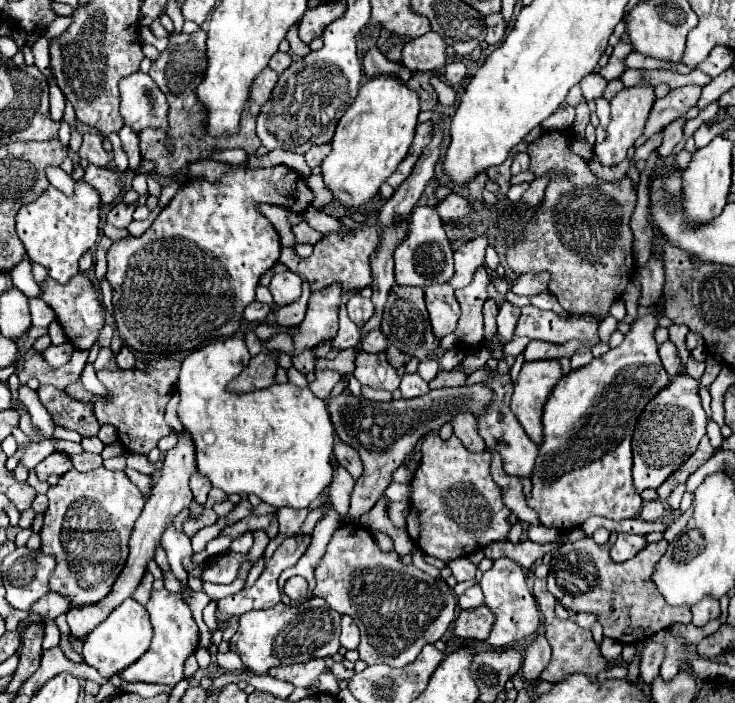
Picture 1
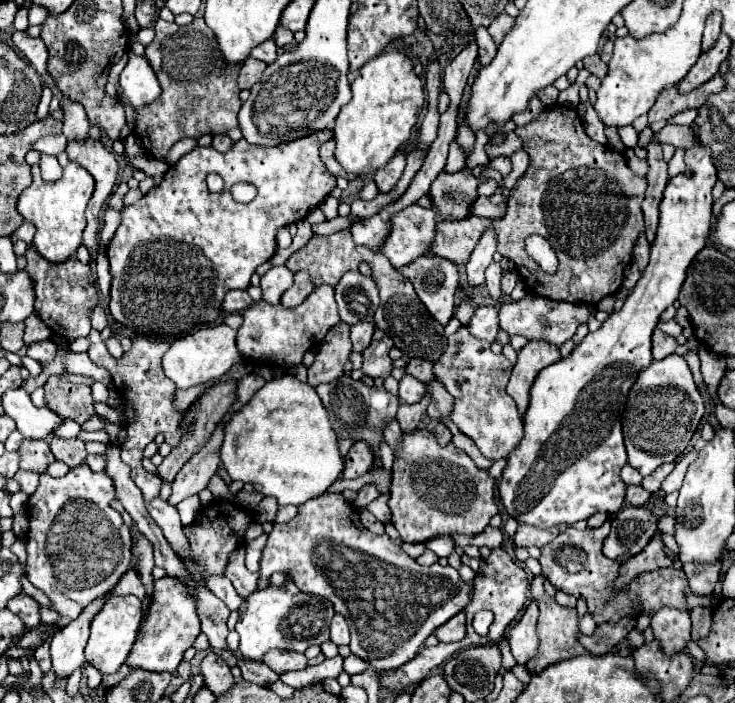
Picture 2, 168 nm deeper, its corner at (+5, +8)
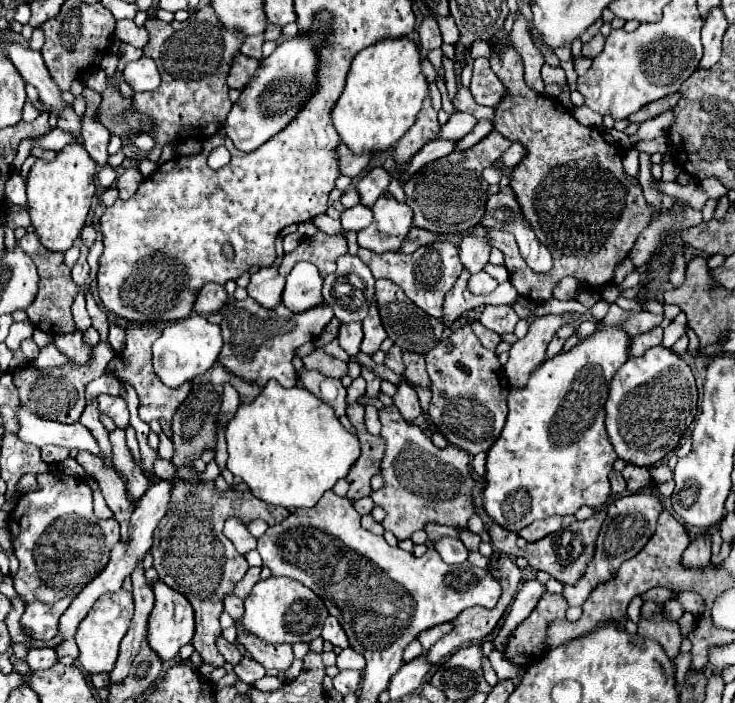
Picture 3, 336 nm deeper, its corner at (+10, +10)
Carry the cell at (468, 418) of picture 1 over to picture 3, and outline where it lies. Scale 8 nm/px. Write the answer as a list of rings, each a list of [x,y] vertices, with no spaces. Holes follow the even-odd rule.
[[[403,352],[403,364],[405,364],[405,378],[411,384],[419,384],[423,388],[429,386],[429,378],[427,378],[427,372],[425,372],[425,358],[423,358],[423,354]]]

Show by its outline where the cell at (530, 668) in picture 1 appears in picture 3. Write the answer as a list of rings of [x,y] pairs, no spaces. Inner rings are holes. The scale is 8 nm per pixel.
[[[537,578],[523,582],[523,586],[517,592],[515,602],[513,602],[513,606],[511,606],[507,618],[505,618],[505,624],[503,624],[501,632],[499,632],[499,636],[493,640],[493,644],[495,644],[495,648],[499,652],[505,650],[509,634],[533,612],[533,608],[537,606],[537,602],[539,602],[539,598],[541,598],[543,592],[545,592],[545,584],[541,584]]]

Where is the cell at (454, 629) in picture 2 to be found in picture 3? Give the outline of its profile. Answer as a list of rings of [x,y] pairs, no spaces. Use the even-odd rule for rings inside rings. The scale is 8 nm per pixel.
[[[447,622],[447,624],[441,624],[441,626],[433,626],[433,628],[429,628],[429,630],[425,630],[425,632],[421,632],[419,636],[417,636],[417,640],[421,642],[421,646],[423,646],[423,652],[427,652],[429,650],[429,646],[433,646],[439,638],[443,638],[445,634],[449,634],[453,630],[453,624],[451,622]]]

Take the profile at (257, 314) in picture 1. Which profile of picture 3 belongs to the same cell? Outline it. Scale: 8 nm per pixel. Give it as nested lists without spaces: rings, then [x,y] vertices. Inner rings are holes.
[[[207,284],[197,294],[195,312],[201,314],[201,316],[207,316],[211,312],[219,312],[221,306],[225,306],[225,302],[227,302],[227,294],[225,294],[223,286],[219,286],[219,284]]]

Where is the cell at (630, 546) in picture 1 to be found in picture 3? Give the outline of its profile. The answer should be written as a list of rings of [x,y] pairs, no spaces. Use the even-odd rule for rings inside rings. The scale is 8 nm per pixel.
[[[647,492],[627,494],[627,496],[621,496],[609,504],[607,518],[605,518],[599,538],[597,538],[597,548],[595,548],[593,560],[589,562],[587,570],[583,572],[583,576],[575,584],[571,584],[571,586],[565,584],[565,588],[563,588],[563,596],[569,602],[569,606],[581,606],[589,598],[593,588],[613,580],[619,566],[643,550],[643,546],[649,542],[649,538],[655,532],[657,518],[659,518],[661,510],[663,510],[663,504],[661,504],[659,496],[647,494]]]

